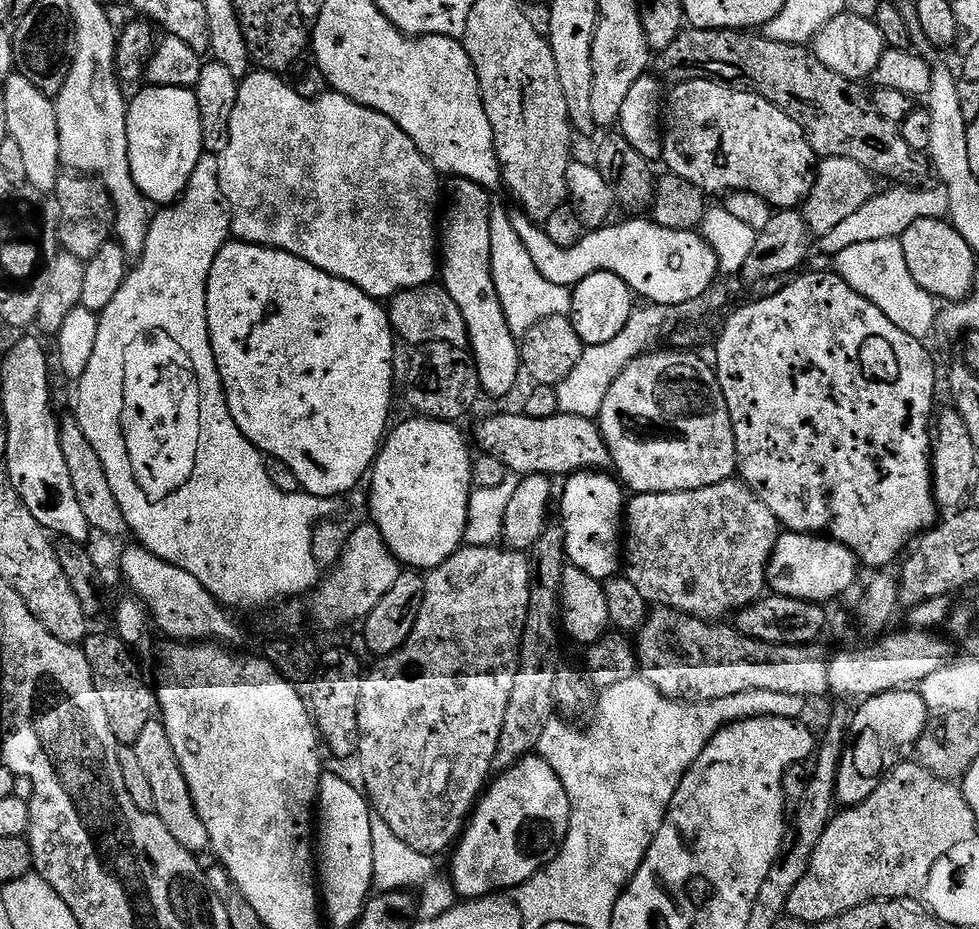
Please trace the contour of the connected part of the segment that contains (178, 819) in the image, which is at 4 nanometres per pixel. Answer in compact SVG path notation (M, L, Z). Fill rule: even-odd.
M159 719L146 722L138 742L134 745L138 754L138 763L146 778L150 778L150 787L154 793L154 812L157 818L170 830L170 834L190 853L206 852L210 848L210 834L206 834L206 825L198 818L198 810L194 806L194 798L190 794L190 786L186 786L186 774L182 774L182 766L178 766L178 758L174 754L174 746L170 746L170 737L166 735L166 726Z

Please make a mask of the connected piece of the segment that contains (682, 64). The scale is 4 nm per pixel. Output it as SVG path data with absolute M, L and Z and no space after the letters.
M688 28L680 32L678 38L655 57L654 70L663 81L670 84L708 80L729 86L732 90L753 92L766 98L766 102L778 106L782 114L794 118L794 122L802 126L802 134L806 134L806 142L810 142L817 157L850 158L872 173L873 177L881 181L892 180L888 182L906 188L922 189L933 179L934 169L928 153L914 150L914 146L902 138L900 126L886 122L886 118L874 110L872 97L867 91L864 93L863 83L842 78L842 74L834 74L830 66L825 66L816 57L811 47L770 42L752 30Z

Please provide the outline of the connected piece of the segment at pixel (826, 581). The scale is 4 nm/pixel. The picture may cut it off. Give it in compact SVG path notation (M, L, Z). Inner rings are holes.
M784 530L781 531L776 540L776 548L772 551L772 561L768 563L767 587L777 596L827 602L826 600L832 600L835 596L842 595L855 582L856 568L858 569L856 555L846 546L842 546L837 540L829 540L819 534Z

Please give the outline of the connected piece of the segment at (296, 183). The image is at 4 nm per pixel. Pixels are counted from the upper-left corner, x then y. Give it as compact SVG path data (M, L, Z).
M253 70L240 81L240 89L238 90L238 102L234 102L234 114L230 118L230 142L226 145L226 150L219 153L220 165L218 166L218 182L222 186L222 194L224 199L228 201L228 213L232 216L231 235L237 241L245 244L257 244L263 248L277 248L286 254L294 254L298 258L302 258L306 262L310 262L314 266L318 266L318 270L322 270L331 276L342 278L346 282L350 282L354 286L358 286L364 293L371 296L377 302L387 301L389 298L397 296L400 292L405 292L408 288L423 288L431 285L438 276L438 212L436 216L436 207L440 204L440 180L435 168L431 162L420 153L418 146L414 146L414 142L410 142L410 138L404 133L397 124L390 118L386 118L386 114L378 114L378 110L370 110L366 106L362 106L358 102L354 102L350 98L346 98L342 94L328 90L323 95L310 98L304 98L296 93L291 83L283 75L274 72L265 72L263 70Z

